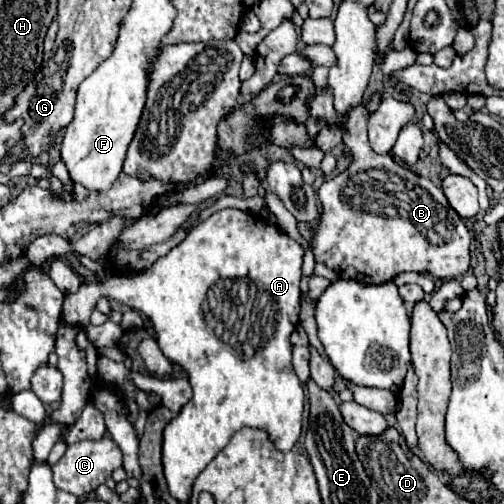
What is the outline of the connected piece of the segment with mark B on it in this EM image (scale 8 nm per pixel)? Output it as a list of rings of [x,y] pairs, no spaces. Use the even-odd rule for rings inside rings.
[[[358,106],[342,124],[344,144],[354,152],[352,164],[332,180],[326,180],[318,198],[322,204],[322,220],[314,230],[314,256],[316,262],[324,262],[340,278],[356,280],[360,284],[376,286],[394,280],[404,272],[432,274],[440,280],[454,280],[464,276],[470,270],[470,242],[472,234],[468,232],[462,218],[452,210],[444,192],[428,178],[422,178],[410,172],[406,166],[400,166],[390,154],[376,154],[366,136],[368,110]]]

